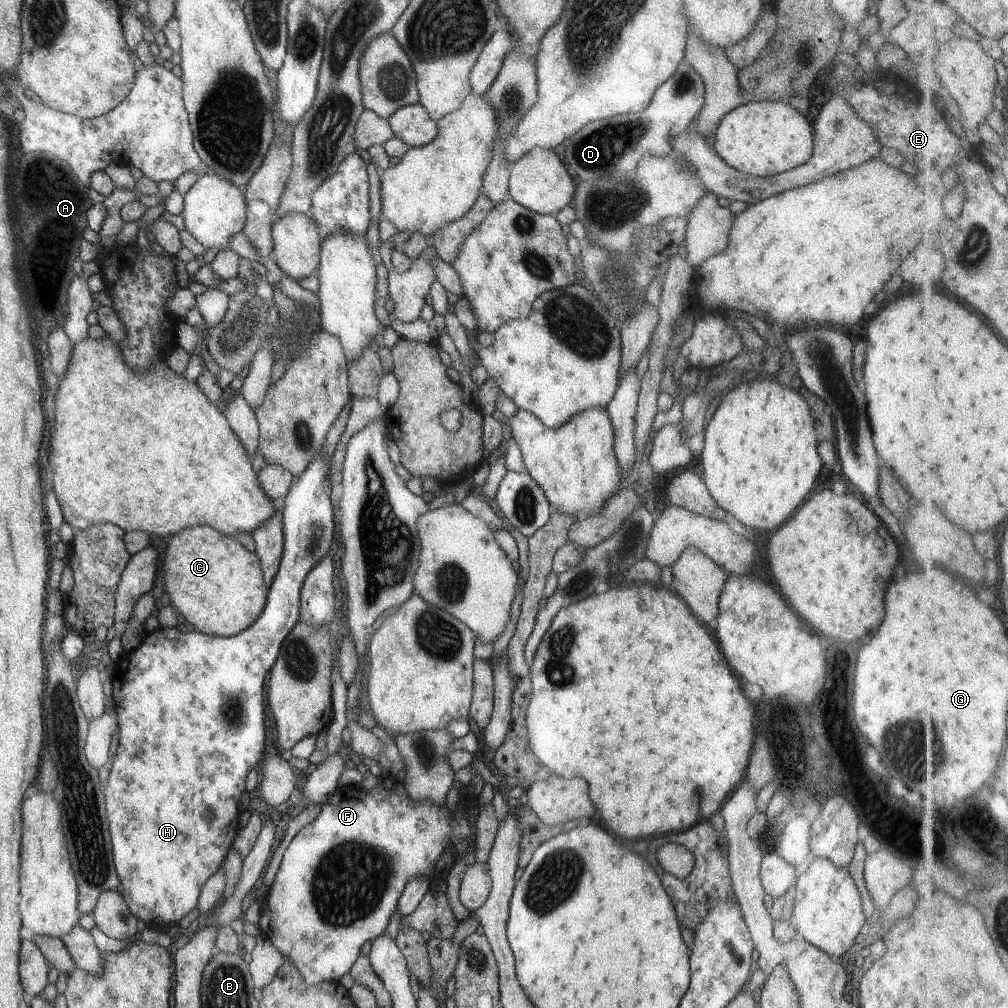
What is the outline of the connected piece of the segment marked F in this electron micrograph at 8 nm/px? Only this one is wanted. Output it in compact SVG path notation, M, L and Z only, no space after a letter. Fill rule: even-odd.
M379 778L377 786L369 792L362 792L355 785L338 785L329 800L321 805L315 820L293 836L285 848L272 886L262 898L258 921L261 936L269 939L281 955L293 962L309 986L338 981L349 971L363 943L384 932L405 884L418 875L436 876L434 864L448 842L456 851L454 860L463 858L468 845L473 847L474 824L467 822L466 814L462 815L457 806L448 813L445 804L439 807L428 801L411 801L403 786L395 780L391 780L391 788L387 784L389 778Z

